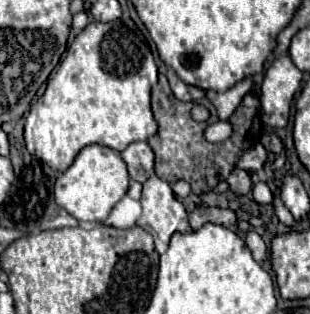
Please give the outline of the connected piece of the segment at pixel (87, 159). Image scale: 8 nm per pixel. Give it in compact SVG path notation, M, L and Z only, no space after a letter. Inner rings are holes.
M87 145L67 171L55 181L55 203L77 221L105 221L113 205L127 193L129 175L117 151L103 145Z

